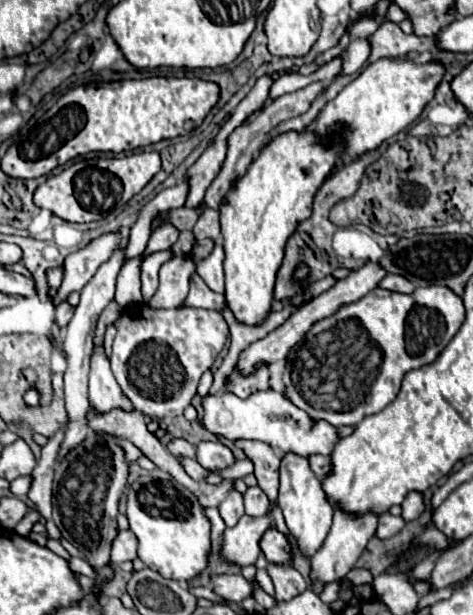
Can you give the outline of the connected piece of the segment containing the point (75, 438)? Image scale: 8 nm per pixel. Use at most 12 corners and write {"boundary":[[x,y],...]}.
{"boundary":[[125,253],[101,265],[65,329],[67,429],[59,455],[87,437],[93,333]]}

